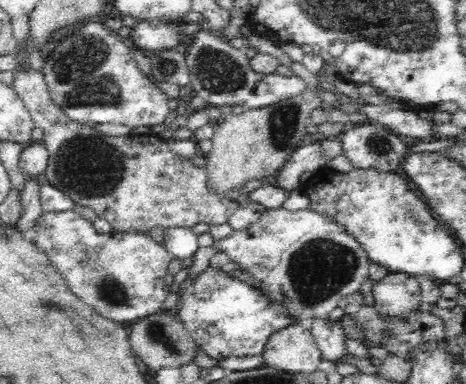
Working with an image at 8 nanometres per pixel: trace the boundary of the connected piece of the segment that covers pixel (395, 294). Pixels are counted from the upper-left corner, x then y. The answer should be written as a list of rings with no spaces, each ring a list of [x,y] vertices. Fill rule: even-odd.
[[[388,274],[382,282],[374,284],[376,306],[382,314],[394,316],[408,310],[418,310],[422,302],[420,278],[412,274]]]

